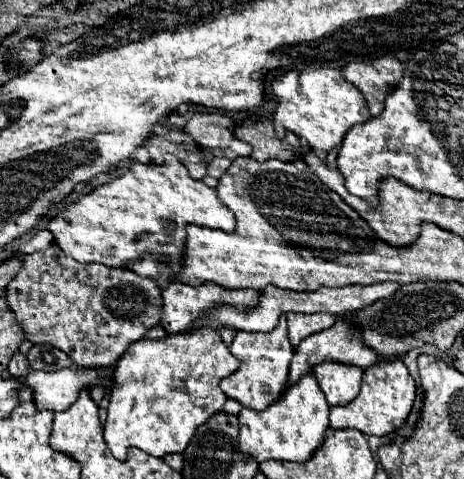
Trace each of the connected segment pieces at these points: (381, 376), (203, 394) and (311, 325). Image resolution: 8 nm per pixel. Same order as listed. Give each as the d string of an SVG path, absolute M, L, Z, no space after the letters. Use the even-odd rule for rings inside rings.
M401 359L379 361L365 369L359 395L347 405L331 407L331 427L333 429L359 429L365 435L387 435L403 425L413 401L415 401L415 381L409 375Z
M211 327L189 329L173 333L163 339L139 339L127 347L113 367L113 387L109 393L107 421L105 421L105 443L115 459L127 459L129 447L139 447L149 455L163 457L167 453L183 453L197 425L205 423L213 413L223 409L225 393L219 389L221 377L239 369L239 361L233 357L229 347L223 343L219 331Z
M287 313L289 339L291 339L293 347L297 347L305 337L331 327L335 321L337 321L337 315L329 315L329 313L313 313L313 315Z

